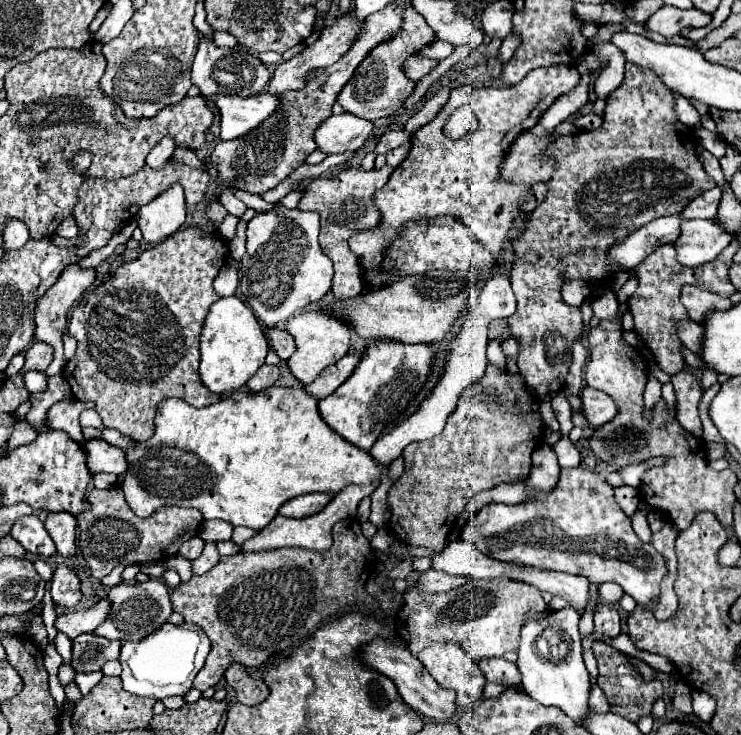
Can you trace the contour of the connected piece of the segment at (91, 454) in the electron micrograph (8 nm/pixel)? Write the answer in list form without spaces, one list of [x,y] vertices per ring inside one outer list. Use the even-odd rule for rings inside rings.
[[[89,440],[81,444],[85,456],[87,456],[87,470],[89,474],[99,472],[113,472],[123,474],[127,470],[127,462],[121,448],[115,448],[103,440]]]

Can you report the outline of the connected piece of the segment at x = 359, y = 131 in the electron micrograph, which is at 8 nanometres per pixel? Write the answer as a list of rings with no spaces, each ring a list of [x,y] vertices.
[[[343,112],[339,116],[329,116],[325,122],[321,122],[315,130],[313,140],[321,152],[341,154],[347,150],[359,150],[365,144],[371,130],[371,122]]]

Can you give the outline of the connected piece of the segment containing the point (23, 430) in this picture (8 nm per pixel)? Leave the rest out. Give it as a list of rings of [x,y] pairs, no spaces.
[[[19,420],[19,422],[15,424],[15,430],[13,430],[11,438],[9,438],[7,450],[13,450],[13,448],[17,448],[17,446],[21,446],[21,444],[29,444],[29,442],[33,442],[35,438],[37,438],[37,430],[35,430],[27,420]]]

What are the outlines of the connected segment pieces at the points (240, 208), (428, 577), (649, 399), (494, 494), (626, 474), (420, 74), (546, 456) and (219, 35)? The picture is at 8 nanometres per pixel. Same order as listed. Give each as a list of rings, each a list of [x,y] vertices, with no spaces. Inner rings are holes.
[[[223,190],[223,196],[221,196],[221,202],[223,202],[225,210],[227,210],[229,214],[237,216],[237,218],[241,218],[241,216],[243,216],[243,212],[247,210],[247,206],[245,206],[245,204],[243,204],[241,200],[237,200],[237,198],[233,196],[233,192],[229,192],[229,190]]]
[[[427,570],[421,574],[421,578],[415,582],[415,586],[419,586],[425,592],[445,592],[451,588],[459,588],[465,582],[469,582],[469,578],[449,576],[445,572],[437,572],[437,570]]]
[[[651,376],[649,382],[647,382],[647,388],[645,388],[645,408],[651,408],[655,406],[655,400],[661,398],[661,382]]]
[[[499,484],[491,490],[485,490],[485,492],[479,492],[475,494],[469,504],[465,506],[463,514],[459,516],[457,520],[457,526],[463,528],[483,506],[487,504],[493,504],[493,502],[503,502],[503,504],[517,504],[517,502],[523,502],[525,498],[531,498],[533,492],[513,492],[513,484]]]
[[[653,458],[653,460],[647,460],[643,464],[637,464],[637,466],[625,466],[625,468],[619,470],[619,476],[623,478],[623,482],[627,486],[635,486],[637,488],[641,484],[641,476],[645,474],[645,470],[651,468],[651,466],[661,466],[663,462],[665,462],[663,458]]]
[[[411,56],[404,63],[404,72],[408,78],[418,82],[429,74],[436,66],[438,61],[419,56]]]
[[[541,444],[533,452],[533,468],[529,474],[529,488],[537,488],[541,492],[549,492],[559,480],[559,462],[551,446]]]
[[[215,32],[213,42],[217,42],[217,46],[227,46],[227,48],[237,46],[237,38],[233,34],[229,34],[229,32]]]

